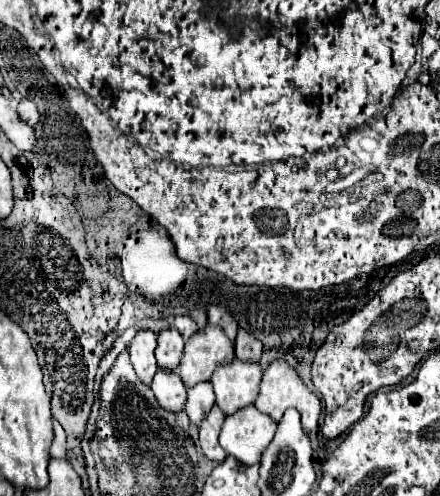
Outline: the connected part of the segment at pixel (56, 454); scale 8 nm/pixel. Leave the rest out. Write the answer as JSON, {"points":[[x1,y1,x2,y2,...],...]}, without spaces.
{"points":[[54,422,54,442,50,448,52,458,64,458,66,456,66,434,58,422]]}

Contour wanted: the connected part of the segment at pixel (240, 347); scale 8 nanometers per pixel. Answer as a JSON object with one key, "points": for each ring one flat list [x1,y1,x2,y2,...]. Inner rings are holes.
{"points":[[238,330,238,336,236,336,236,358,238,360,246,360,246,362,254,362,258,364,260,362,260,356,262,356,262,342,256,340,254,336,250,336,246,330]]}

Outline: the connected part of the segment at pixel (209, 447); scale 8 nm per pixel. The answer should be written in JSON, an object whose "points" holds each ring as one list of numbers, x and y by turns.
{"points":[[214,406,210,410,210,414,202,420,200,424,200,446,204,450,204,454,212,460,212,462,224,462,226,460,226,452,220,448,218,444,218,434,222,430,222,422,224,422,224,414,218,406]]}

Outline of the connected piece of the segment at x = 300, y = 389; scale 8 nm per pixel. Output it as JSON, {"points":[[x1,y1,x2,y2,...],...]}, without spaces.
{"points":[[274,360,268,366,268,370,264,372,262,384,260,384,260,394,258,394,258,400,254,402,254,406,262,414,270,416,274,422,280,422,282,414,286,412,286,408,294,406,300,412,300,416,302,416,302,428,306,430,306,434,310,434,318,426,318,416,320,416,320,400,318,400,318,396,304,386,300,376,284,360]]}

